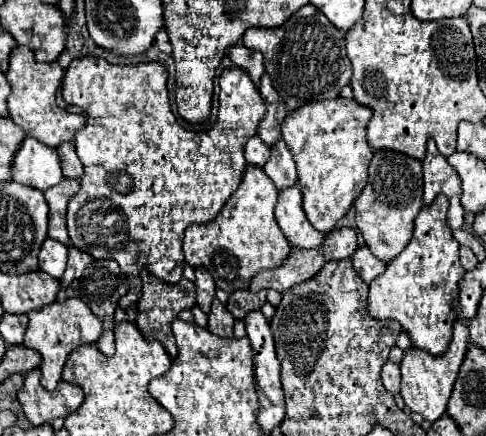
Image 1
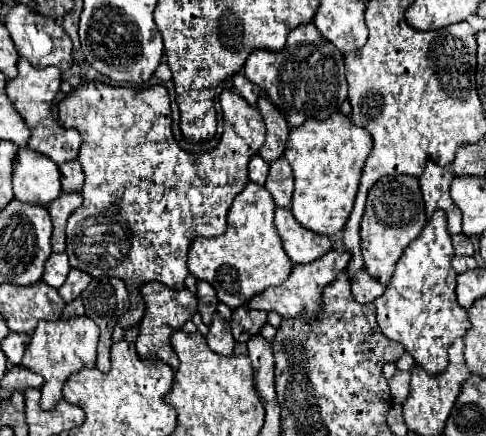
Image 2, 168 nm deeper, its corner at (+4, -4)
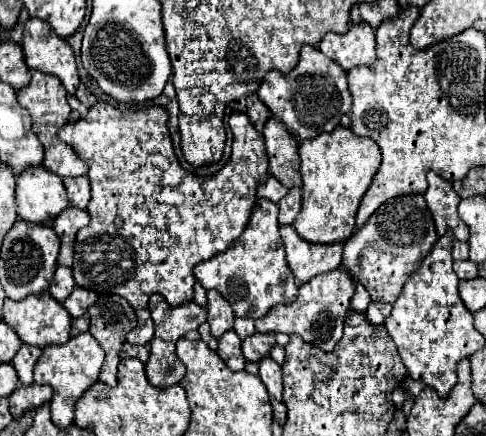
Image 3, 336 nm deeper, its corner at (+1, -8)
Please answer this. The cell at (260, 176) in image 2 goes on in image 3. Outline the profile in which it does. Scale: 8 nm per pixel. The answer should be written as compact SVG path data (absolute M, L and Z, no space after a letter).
M268 176L264 186L262 184L258 186L258 198L268 198L272 202L280 202L284 194L288 194L288 188L284 184L280 184L274 176Z

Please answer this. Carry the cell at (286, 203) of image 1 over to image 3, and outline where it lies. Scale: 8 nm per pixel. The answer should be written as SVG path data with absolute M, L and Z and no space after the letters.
M280 226L286 260L298 284L306 284L322 272L340 268L342 264L342 244L308 244L304 242L292 226Z

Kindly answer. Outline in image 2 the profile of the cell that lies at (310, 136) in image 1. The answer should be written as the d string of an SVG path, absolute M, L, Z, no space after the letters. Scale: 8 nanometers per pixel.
M341 112L333 114L331 120L307 120L305 124L291 128L283 156L293 168L295 192L291 210L301 226L323 236L333 236L345 226L371 146L373 140L369 132L351 124L349 116Z

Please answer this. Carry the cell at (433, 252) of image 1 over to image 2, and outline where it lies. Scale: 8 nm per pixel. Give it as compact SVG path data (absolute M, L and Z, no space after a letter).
M435 210L433 218L425 224L425 228L421 230L421 234L417 236L417 240L413 240L407 250L403 252L403 256L399 258L399 262L395 264L395 272L391 282L387 284L383 296L375 298L375 308L377 308L377 324L381 328L381 332L389 338L389 340L397 340L405 346L405 350L415 358L415 362L419 366L423 366L425 372L429 374L439 374L447 368L447 348L451 346L451 342L455 338L465 336L467 328L469 328L469 318L467 318L467 310L463 310L455 298L455 276L457 272L451 266L451 258L455 256L453 252L453 244L451 244L451 236L447 232L447 218L445 212Z

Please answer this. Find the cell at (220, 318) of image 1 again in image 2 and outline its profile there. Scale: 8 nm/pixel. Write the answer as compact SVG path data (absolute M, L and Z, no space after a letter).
M215 312L213 314L213 322L209 324L209 334L207 334L207 344L213 352L217 354L233 354L233 334L231 334L231 328L227 324L227 320Z

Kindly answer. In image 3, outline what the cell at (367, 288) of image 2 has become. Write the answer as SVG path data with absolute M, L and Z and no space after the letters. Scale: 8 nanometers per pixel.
M372 302L368 306L368 312L366 312L366 318L374 324L374 326L382 326L384 320L388 318L392 306L390 304L382 304L382 302Z

